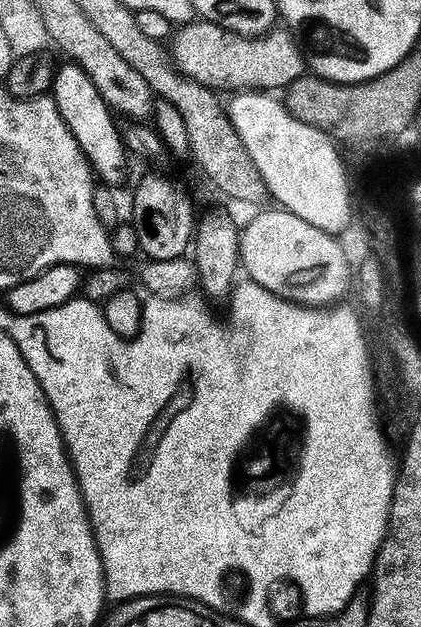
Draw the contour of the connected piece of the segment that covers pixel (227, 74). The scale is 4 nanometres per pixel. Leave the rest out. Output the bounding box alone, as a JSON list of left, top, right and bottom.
[169,18,305,93]

